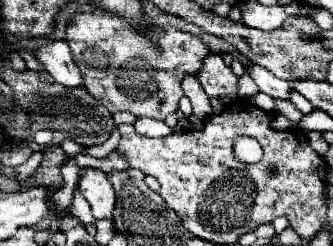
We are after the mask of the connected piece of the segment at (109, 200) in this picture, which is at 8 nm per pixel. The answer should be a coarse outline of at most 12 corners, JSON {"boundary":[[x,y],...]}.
{"boundary":[[80,169],[78,191],[96,219],[110,219],[114,189],[100,169]]}

